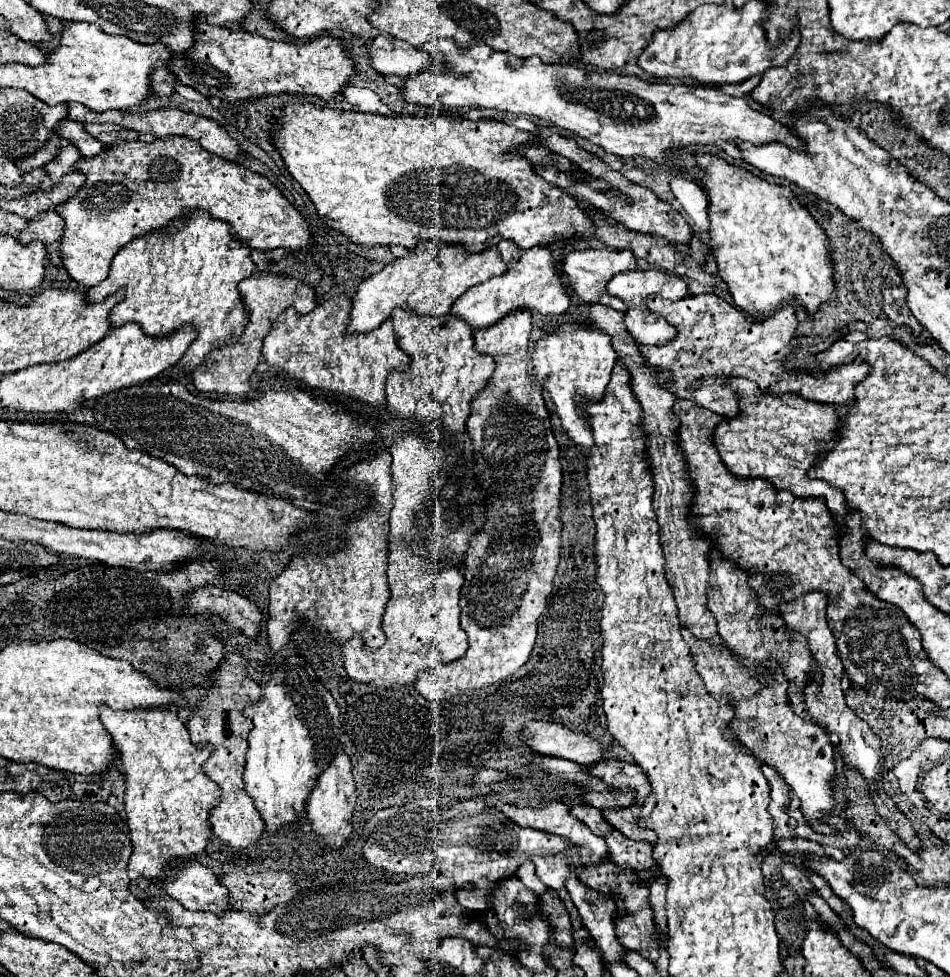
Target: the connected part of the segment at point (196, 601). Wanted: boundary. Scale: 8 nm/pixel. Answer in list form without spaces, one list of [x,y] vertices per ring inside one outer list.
[[[205,586],[205,590],[199,590],[193,594],[193,598],[187,598],[187,602],[193,606],[193,610],[215,612],[243,630],[247,630],[251,624],[259,624],[263,618],[259,608],[249,598],[235,592],[225,592],[217,586]]]

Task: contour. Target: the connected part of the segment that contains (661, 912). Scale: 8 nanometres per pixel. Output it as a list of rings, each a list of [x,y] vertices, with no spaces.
[[[659,876],[657,880],[651,882],[649,886],[651,890],[651,908],[655,912],[655,922],[657,922],[657,928],[661,930],[661,934],[665,934],[665,906],[667,906],[667,900],[665,900],[665,890],[667,890],[667,880],[663,876]]]

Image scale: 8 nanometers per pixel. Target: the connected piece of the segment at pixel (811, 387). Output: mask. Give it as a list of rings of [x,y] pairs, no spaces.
[[[717,294],[689,296],[679,302],[653,296],[647,300],[647,306],[673,324],[679,334],[665,346],[641,346],[645,360],[651,368],[659,368],[665,378],[665,386],[669,386],[677,398],[695,400],[699,406],[705,406],[725,418],[733,418],[741,412],[737,392],[723,386],[723,380],[731,376],[755,380],[761,390],[771,394],[797,392],[803,394],[803,398],[821,404],[853,404],[855,386],[863,382],[871,370],[863,358],[855,358],[849,366],[835,366],[827,370],[793,368],[793,372],[789,372],[785,358],[799,348],[795,334],[799,322],[793,306],[777,310],[763,322],[749,320]]]

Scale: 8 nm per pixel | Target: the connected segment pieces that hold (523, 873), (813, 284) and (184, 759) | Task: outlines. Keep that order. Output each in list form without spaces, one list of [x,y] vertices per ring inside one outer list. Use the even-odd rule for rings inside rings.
[[[527,860],[519,870],[517,870],[517,876],[519,876],[519,880],[529,888],[529,890],[533,890],[537,896],[541,896],[541,894],[545,894],[545,886],[543,886],[543,882],[537,878],[537,874],[535,874],[535,864],[531,862],[531,860]]]
[[[693,152],[695,166],[703,170],[703,178],[699,184],[707,194],[707,214],[709,214],[709,250],[713,262],[717,264],[717,272],[731,292],[733,302],[747,314],[767,314],[775,312],[787,300],[799,300],[809,314],[819,310],[819,306],[829,298],[829,290],[833,290],[833,268],[829,262],[829,242],[823,236],[821,226],[811,218],[811,214],[803,208],[803,204],[795,198],[789,186],[769,184],[767,180],[747,172],[745,168],[737,168],[727,164],[725,160],[705,154]]]
[[[99,708],[99,712],[103,726],[119,748],[127,776],[125,812],[133,842],[127,868],[129,878],[135,886],[141,880],[157,884],[173,864],[201,854],[211,836],[209,814],[221,800],[221,788],[203,772],[203,762],[211,756],[211,746],[195,746],[187,728],[169,708],[129,712]]]

